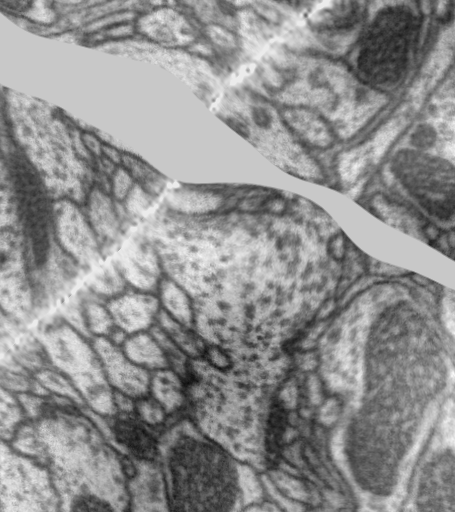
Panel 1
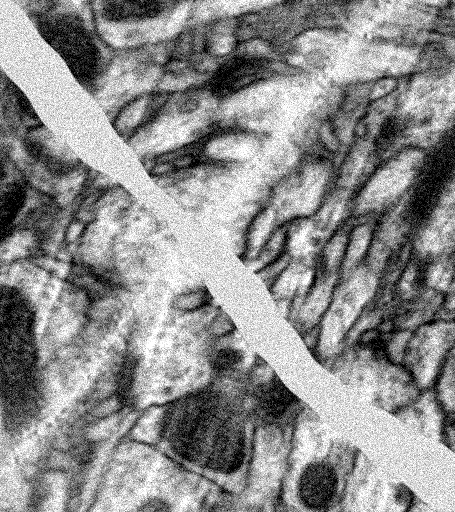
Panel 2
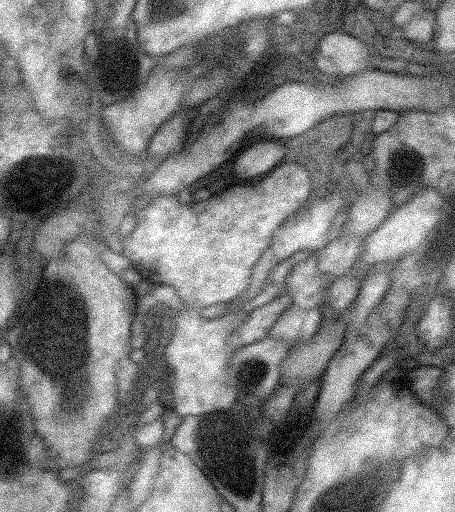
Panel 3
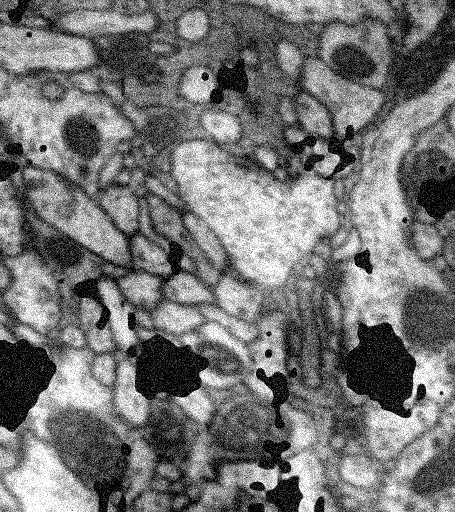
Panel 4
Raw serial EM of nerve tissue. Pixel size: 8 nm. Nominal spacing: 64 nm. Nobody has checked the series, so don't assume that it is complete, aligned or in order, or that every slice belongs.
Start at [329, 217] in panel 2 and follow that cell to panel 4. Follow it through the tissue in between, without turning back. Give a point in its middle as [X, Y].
[146, 257]

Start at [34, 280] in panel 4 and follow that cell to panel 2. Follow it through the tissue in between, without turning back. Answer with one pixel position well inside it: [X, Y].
[407, 286]

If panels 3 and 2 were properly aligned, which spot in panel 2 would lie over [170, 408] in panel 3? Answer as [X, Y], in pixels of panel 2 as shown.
[130, 401]

